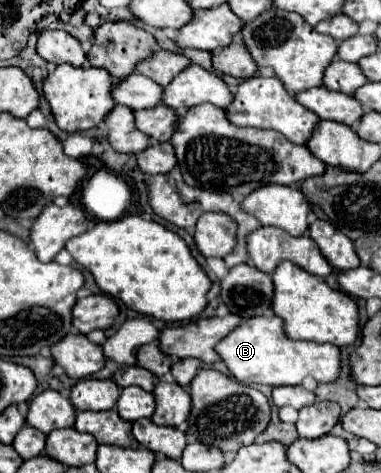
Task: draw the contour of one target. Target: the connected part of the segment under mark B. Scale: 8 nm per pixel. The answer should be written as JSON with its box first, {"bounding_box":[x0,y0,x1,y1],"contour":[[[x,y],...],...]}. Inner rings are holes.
{"bounding_box":[216,316,342,386],"contour":[[[258,316],[246,324],[240,324],[240,328],[232,330],[218,346],[216,352],[226,362],[228,370],[234,374],[234,378],[242,384],[268,384],[268,386],[296,386],[302,384],[306,376],[312,376],[316,382],[336,382],[342,370],[340,362],[340,348],[334,344],[314,344],[304,340],[292,340],[284,332],[284,322],[278,320],[278,316]]]}

